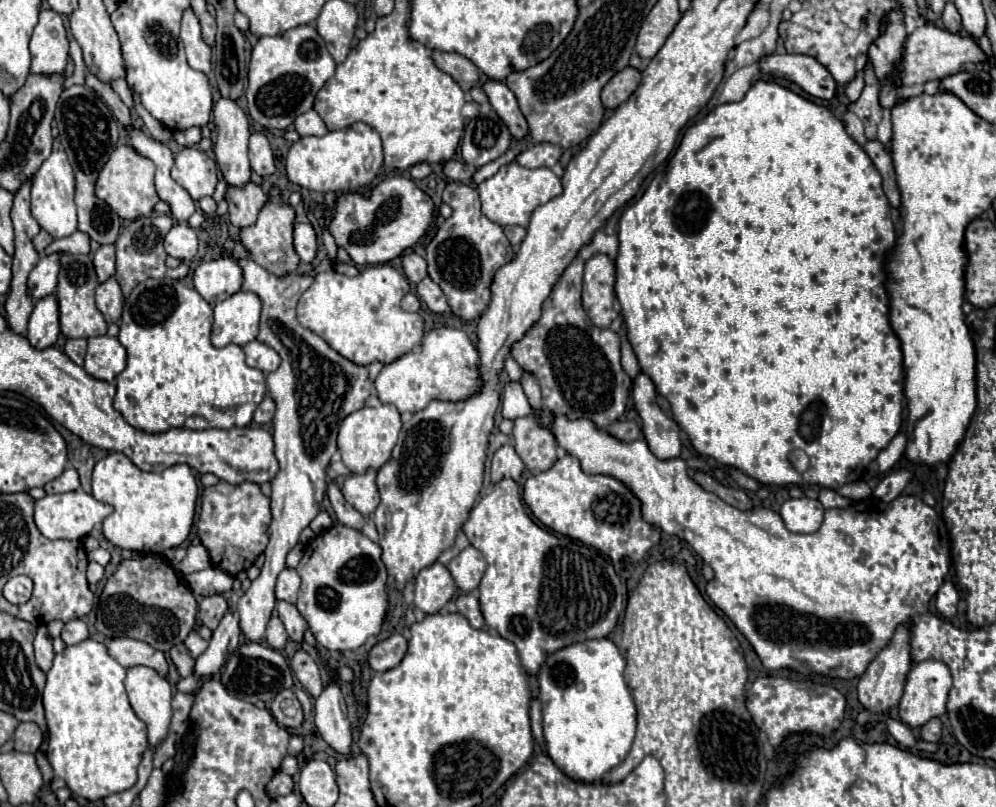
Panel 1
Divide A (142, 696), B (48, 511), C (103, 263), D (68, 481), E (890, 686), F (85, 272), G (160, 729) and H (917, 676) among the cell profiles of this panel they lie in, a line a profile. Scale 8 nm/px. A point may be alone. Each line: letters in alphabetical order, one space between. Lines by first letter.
A G
B
C
D
E
F
H

